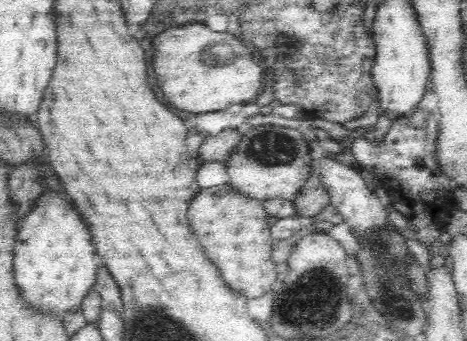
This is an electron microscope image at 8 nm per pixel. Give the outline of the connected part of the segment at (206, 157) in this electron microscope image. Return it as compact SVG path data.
M226 128L218 134L208 135L197 152L200 162L222 162L227 159L238 146L242 133L234 128Z

